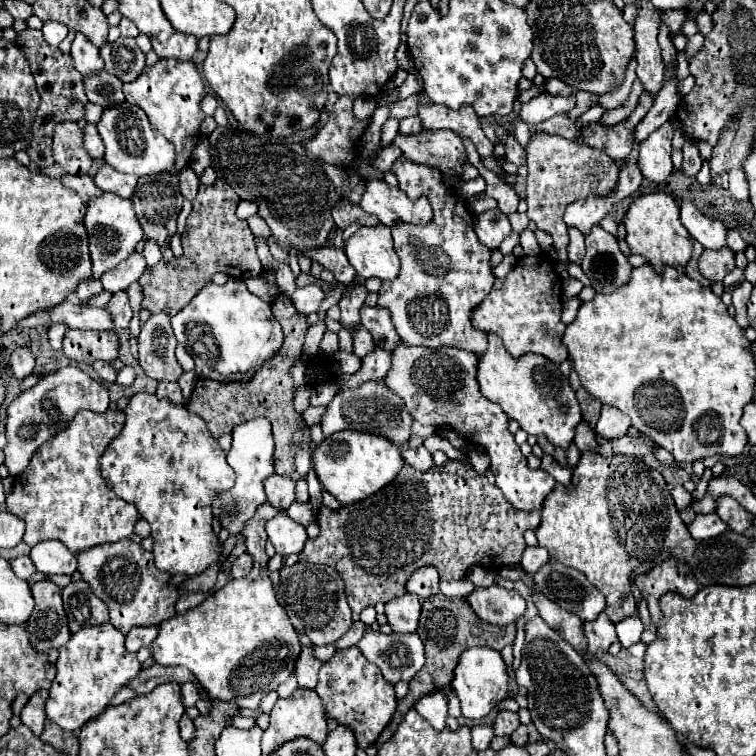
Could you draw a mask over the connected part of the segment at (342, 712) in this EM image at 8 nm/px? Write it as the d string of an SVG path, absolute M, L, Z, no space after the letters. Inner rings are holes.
M358 647L336 651L330 661L326 661L318 675L316 693L322 697L328 717L336 719L340 725L354 729L358 745L364 749L368 743L376 741L382 729L390 723L396 711L396 693L384 675L368 663Z

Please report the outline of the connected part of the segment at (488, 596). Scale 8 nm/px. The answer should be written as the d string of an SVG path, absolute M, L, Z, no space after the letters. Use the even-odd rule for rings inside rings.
M496 583L484 589L474 589L464 599L482 621L492 625L516 623L526 611L526 601L516 591L508 591Z

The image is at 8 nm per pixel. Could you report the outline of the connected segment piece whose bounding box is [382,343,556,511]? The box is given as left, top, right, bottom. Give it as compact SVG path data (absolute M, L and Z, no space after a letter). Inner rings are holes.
M400 343L392 351L392 367L382 381L388 389L392 389L404 401L412 419L420 421L422 425L450 427L458 431L468 445L482 447L492 461L490 471L494 473L496 485L504 493L506 501L510 501L520 511L540 511L546 495L554 489L556 481L546 471L530 469L526 465L526 457L520 453L514 441L514 435L508 433L506 413L502 411L502 407L498 407L496 403L490 403L478 391L476 361L478 361L478 355L462 351L462 349L408 347ZM434 353L442 357L440 367L432 365L430 357L434 357Z

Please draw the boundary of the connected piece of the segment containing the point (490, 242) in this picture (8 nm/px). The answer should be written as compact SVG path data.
M492 209L474 217L474 231L488 249L498 249L498 245L512 233L508 217L502 211Z

